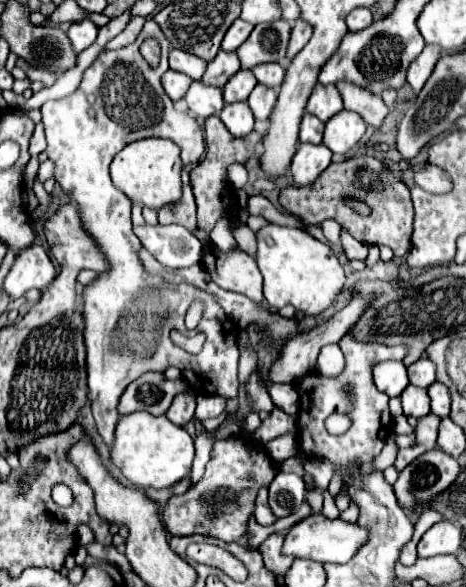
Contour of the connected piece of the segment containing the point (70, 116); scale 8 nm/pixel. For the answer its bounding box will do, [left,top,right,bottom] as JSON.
[40,18,240,448]

